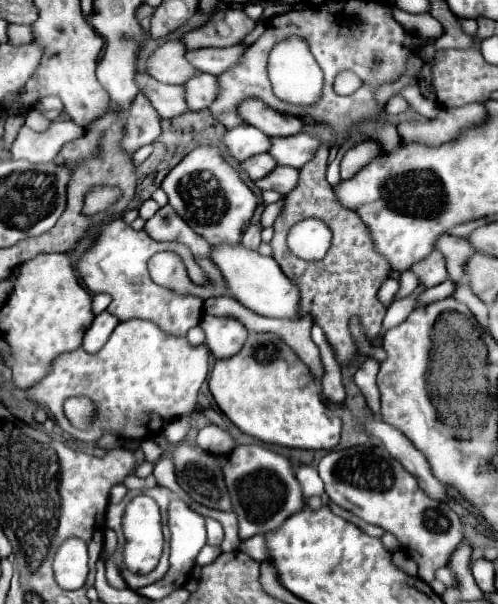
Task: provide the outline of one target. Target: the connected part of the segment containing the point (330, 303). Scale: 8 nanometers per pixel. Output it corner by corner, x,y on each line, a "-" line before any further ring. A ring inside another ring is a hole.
329,145
321,147
315,153
315,159
301,169
299,185
289,195
285,195
287,203
283,213
277,217
273,225
275,235
271,239
271,247
273,247
273,259
279,263
283,273
295,283
295,287
299,287
301,295
299,317
311,315
313,323
317,323
323,329
329,345
333,347
337,363
349,365
361,357
359,347
349,333
349,319
357,317
361,321
369,343
373,343
379,337
387,307
377,299
377,291
381,283
389,277
391,265
387,263
387,259
383,259
383,255
375,251
367,225
359,219
359,215
355,215
355,211
351,209
345,209
339,203
339,199
335,199
333,187
325,179
327,155
329,155
-
307,217
321,219
333,233
331,247
321,261
303,261
291,255
285,243
285,235
289,233
289,229
297,221

